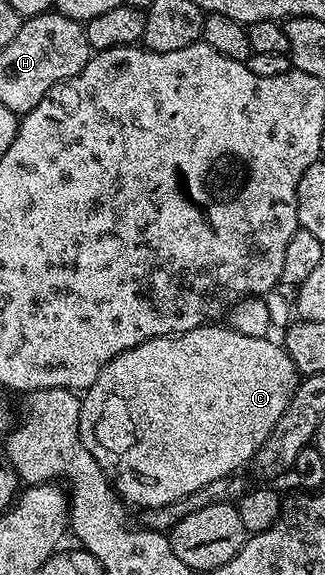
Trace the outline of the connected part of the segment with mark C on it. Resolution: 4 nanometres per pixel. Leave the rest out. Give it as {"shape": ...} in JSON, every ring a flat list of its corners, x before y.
{"shape":[[203,325,183,335,166,335,162,339,149,339,139,345,117,355,113,361,104,364,96,381,87,387,81,396,80,405,80,441,92,457,108,473,114,484,114,490,127,504,135,503,138,509,168,505,178,498,186,497,196,489,209,485,220,477,228,477,243,470,242,466,253,460,254,454,264,445,267,437,273,433,276,421,288,409,290,398,298,388,300,376,294,367,292,357,288,357,285,346,281,342,273,343,273,338,244,337,244,333,236,333,228,325]]}

